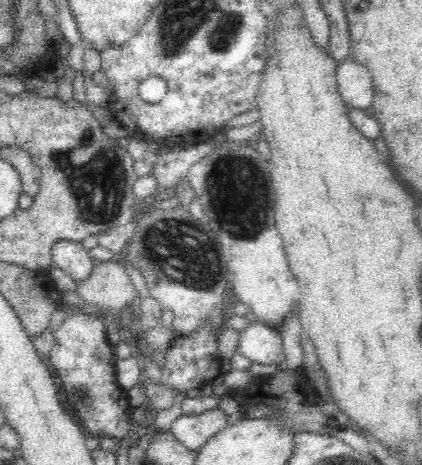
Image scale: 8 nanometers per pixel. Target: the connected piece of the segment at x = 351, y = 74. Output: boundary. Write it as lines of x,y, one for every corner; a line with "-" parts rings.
351,59
341,61
336,71
336,82
343,101
350,108
365,110
372,105
374,83
363,63

